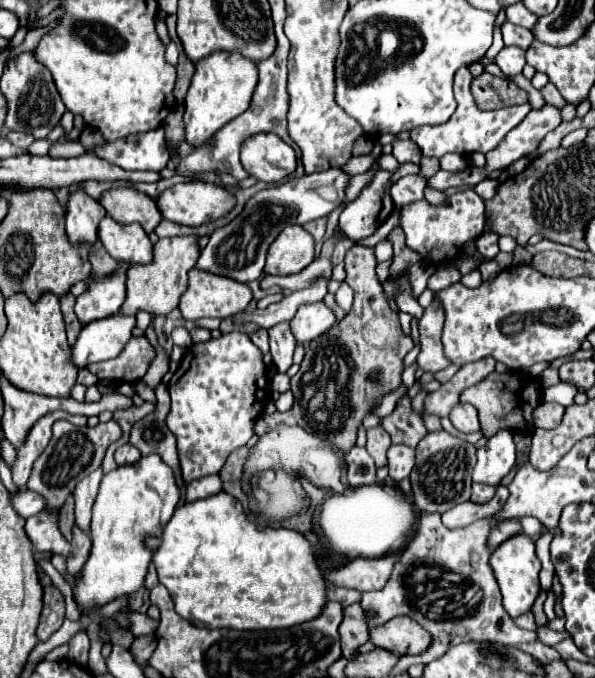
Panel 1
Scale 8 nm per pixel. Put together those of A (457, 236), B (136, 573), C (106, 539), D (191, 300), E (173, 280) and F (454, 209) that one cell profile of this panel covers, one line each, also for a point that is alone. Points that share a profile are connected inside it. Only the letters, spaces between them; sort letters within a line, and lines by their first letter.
A F
B C
D
E

